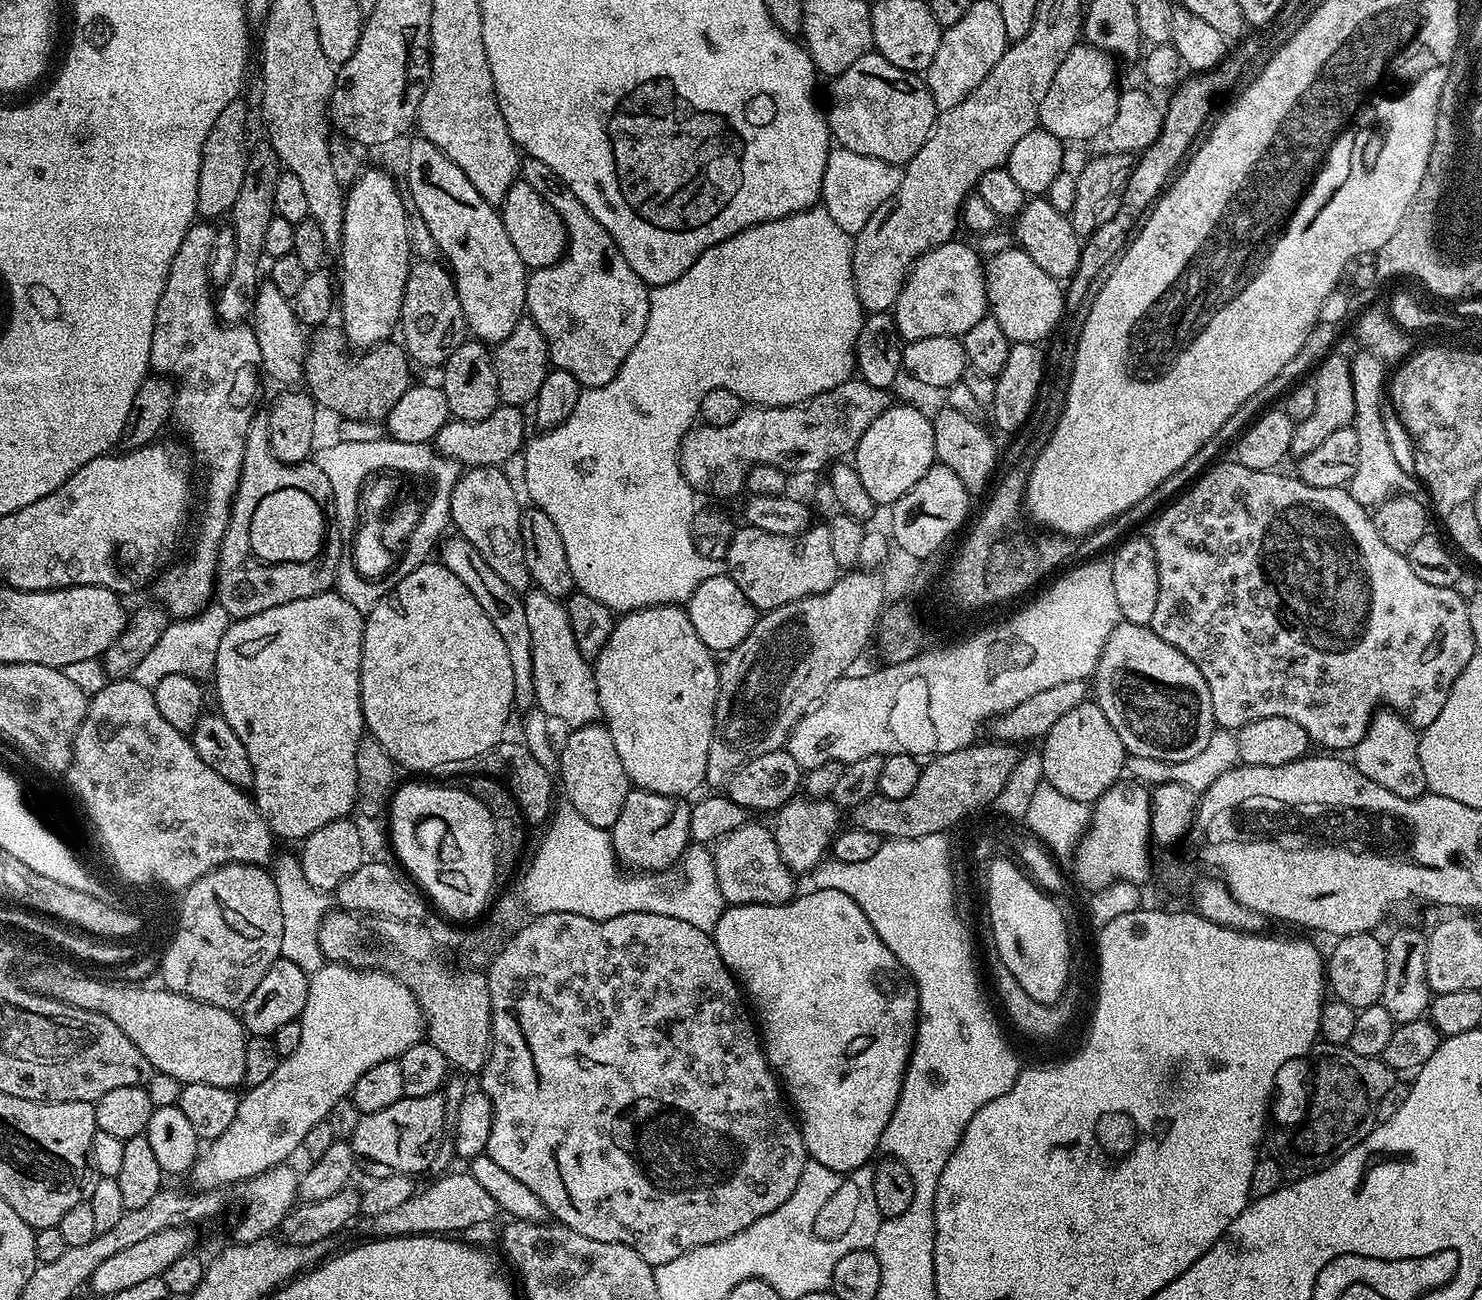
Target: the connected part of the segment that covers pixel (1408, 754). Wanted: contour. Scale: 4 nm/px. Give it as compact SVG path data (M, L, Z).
M1391 710L1377 711L1368 724L1368 733L1351 749L1350 759L1366 778L1386 786L1398 798L1418 798L1428 792L1426 774L1422 771L1422 758L1418 758L1420 738L1417 729Z

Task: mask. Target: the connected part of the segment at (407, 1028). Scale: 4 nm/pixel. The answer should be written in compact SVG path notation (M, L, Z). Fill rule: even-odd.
M324 962L316 973L309 975L306 1006L299 1021L302 1042L298 1042L294 1054L283 1057L278 1070L274 1070L266 1082L248 1088L246 1094L240 1096L238 1114L234 1114L234 1122L230 1122L226 1134L211 1141L197 1156L190 1173L197 1189L224 1190L227 1184L238 1186L266 1170L291 1161L291 1156L303 1149L306 1133L313 1126L318 1126L318 1122L328 1119L334 1104L351 1093L366 1070L378 1066L378 1062L383 1060L399 1058L411 1044L421 1043L426 1036L420 1003L400 980L373 968L351 968L331 962Z

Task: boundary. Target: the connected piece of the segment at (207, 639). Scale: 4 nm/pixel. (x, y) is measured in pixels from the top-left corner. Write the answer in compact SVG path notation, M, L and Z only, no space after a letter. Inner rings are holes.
M215 602L209 604L196 616L171 621L157 645L135 668L132 678L150 689L155 688L158 682L169 674L186 674L199 680L206 679L207 675L209 677L215 671L218 645L222 642L222 635L229 628L231 621L226 610Z

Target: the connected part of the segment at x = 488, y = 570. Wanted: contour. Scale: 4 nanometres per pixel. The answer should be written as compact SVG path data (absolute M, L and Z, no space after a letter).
M459 534L450 536L439 545L439 563L444 564L446 570L450 570L450 574L454 574L460 581L466 582L466 590L470 590L470 594L474 594L474 599L478 601L478 606L482 606L486 618L490 618L490 622L494 622L498 634L502 634L502 642L506 645L507 652L510 653L510 666L514 670L515 707L522 708L521 710L531 709L536 702L534 662L530 646L530 626L526 622L526 606L521 593L515 592L510 586L506 586L506 582L502 582L502 578L498 578L496 571L486 563L486 558L482 558L482 554L478 554L478 550L474 550L474 546L465 536Z

